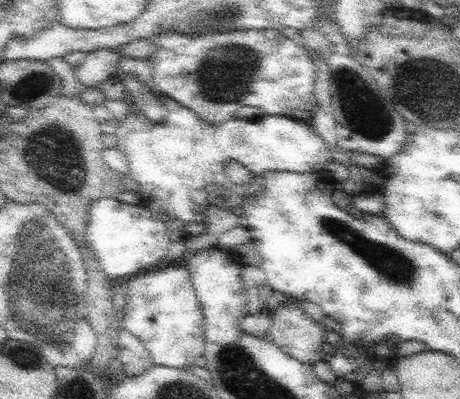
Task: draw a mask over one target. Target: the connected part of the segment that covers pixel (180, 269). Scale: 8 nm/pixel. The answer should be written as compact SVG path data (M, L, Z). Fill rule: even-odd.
M165 262L165 268L147 270L145 274L129 278L127 304L119 316L127 332L141 340L155 368L183 368L203 356L203 308L185 264Z

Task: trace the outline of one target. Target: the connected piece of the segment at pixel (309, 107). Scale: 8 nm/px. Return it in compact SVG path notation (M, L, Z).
M235 30L227 34L161 32L151 40L157 46L149 58L153 64L153 84L163 96L193 110L203 122L223 124L241 106L257 106L265 116L289 116L303 122L313 120L319 108L313 94L317 66L299 40L283 38L281 30Z

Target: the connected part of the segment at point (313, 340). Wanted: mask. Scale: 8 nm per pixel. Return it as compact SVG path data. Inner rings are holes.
M287 304L277 308L275 312L271 312L271 326L269 332L263 334L263 340L273 342L275 346L279 346L285 354L289 354L293 360L299 360L301 364L313 364L315 360L323 360L327 358L327 336L325 336L325 324L323 322L315 322L309 314L305 314L301 308Z

